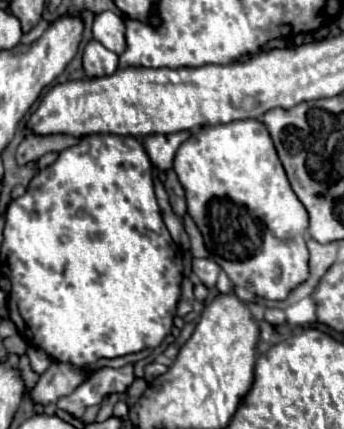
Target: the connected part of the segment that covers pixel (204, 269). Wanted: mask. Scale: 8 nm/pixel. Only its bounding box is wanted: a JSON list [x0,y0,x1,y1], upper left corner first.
[193,258,221,288]

